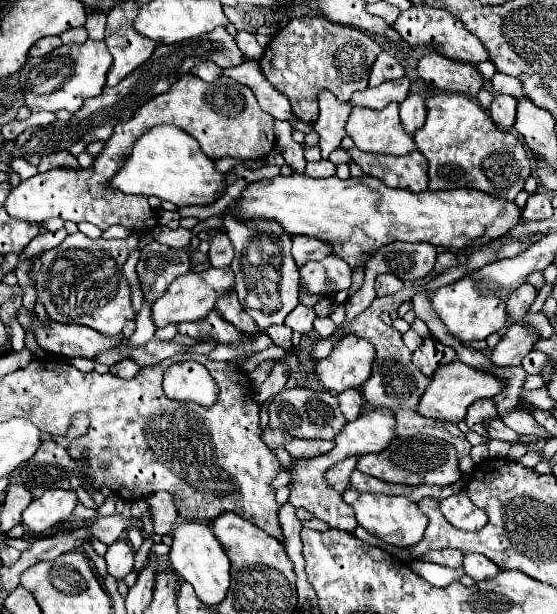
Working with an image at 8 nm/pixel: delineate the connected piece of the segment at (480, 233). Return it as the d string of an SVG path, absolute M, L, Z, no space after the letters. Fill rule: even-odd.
M292 174L292 176L276 176L272 180L260 180L250 184L242 198L238 200L232 214L250 220L250 218L272 218L282 224L282 228L296 236L314 236L322 242L328 242L336 256L344 258L352 268L358 268L366 264L366 260L384 244L404 240L404 242L428 242L442 248L476 248L484 246L492 240L502 238L508 230L512 230L520 222L520 208L504 198L492 198L484 192L470 190L470 188L458 188L458 190L440 190L440 192L410 192L400 188L388 188L384 182L372 176L362 178L348 178L342 180L338 176L332 178L308 178L306 174Z

